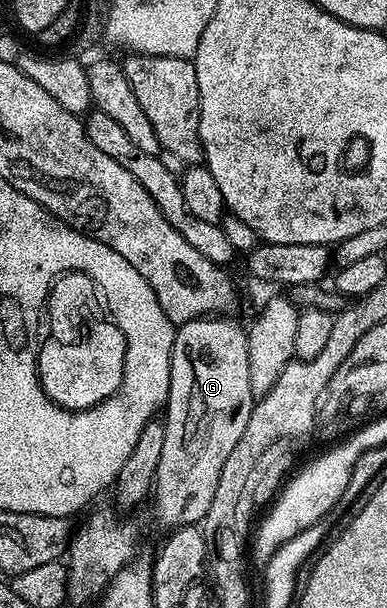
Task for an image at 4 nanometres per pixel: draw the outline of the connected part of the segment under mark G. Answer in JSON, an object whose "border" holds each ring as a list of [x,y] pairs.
{"border":[[[227,315],[199,317],[196,321],[186,321],[175,331],[169,395],[165,406],[165,448],[161,451],[161,463],[157,463],[153,486],[155,517],[167,525],[168,530],[199,525],[207,516],[209,503],[213,503],[213,495],[221,479],[221,467],[225,467],[225,459],[229,459],[233,447],[237,447],[237,439],[241,439],[241,431],[245,431],[251,407],[257,400],[249,387],[247,329],[231,319]]]}

